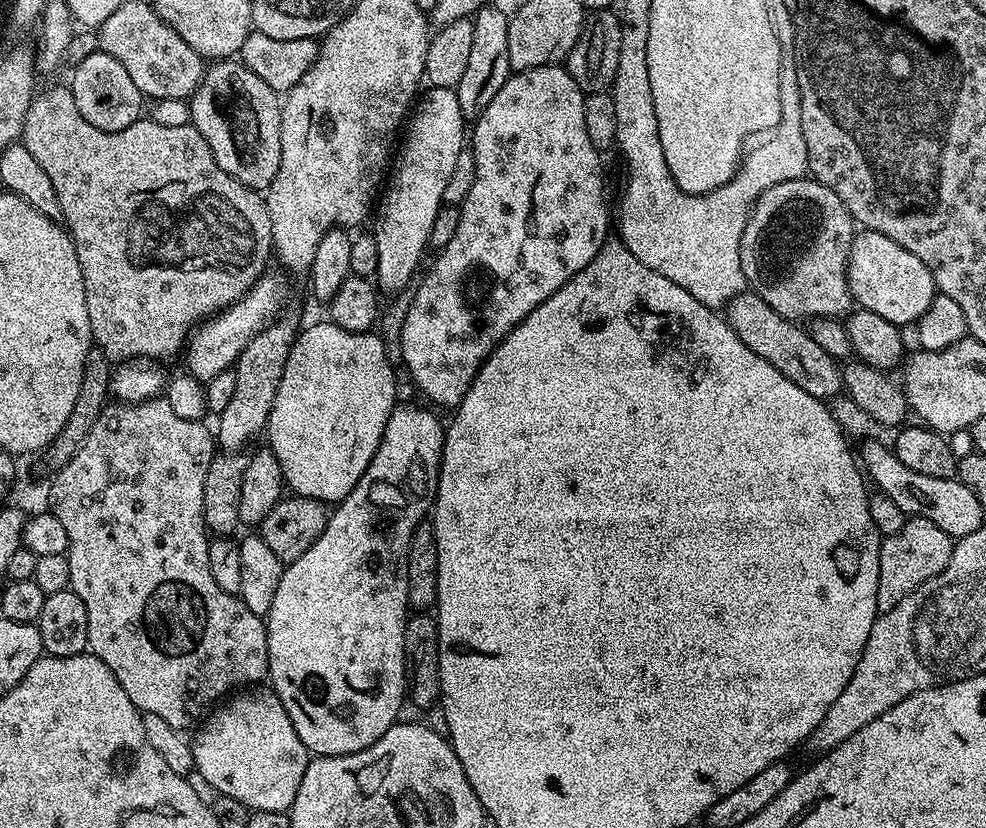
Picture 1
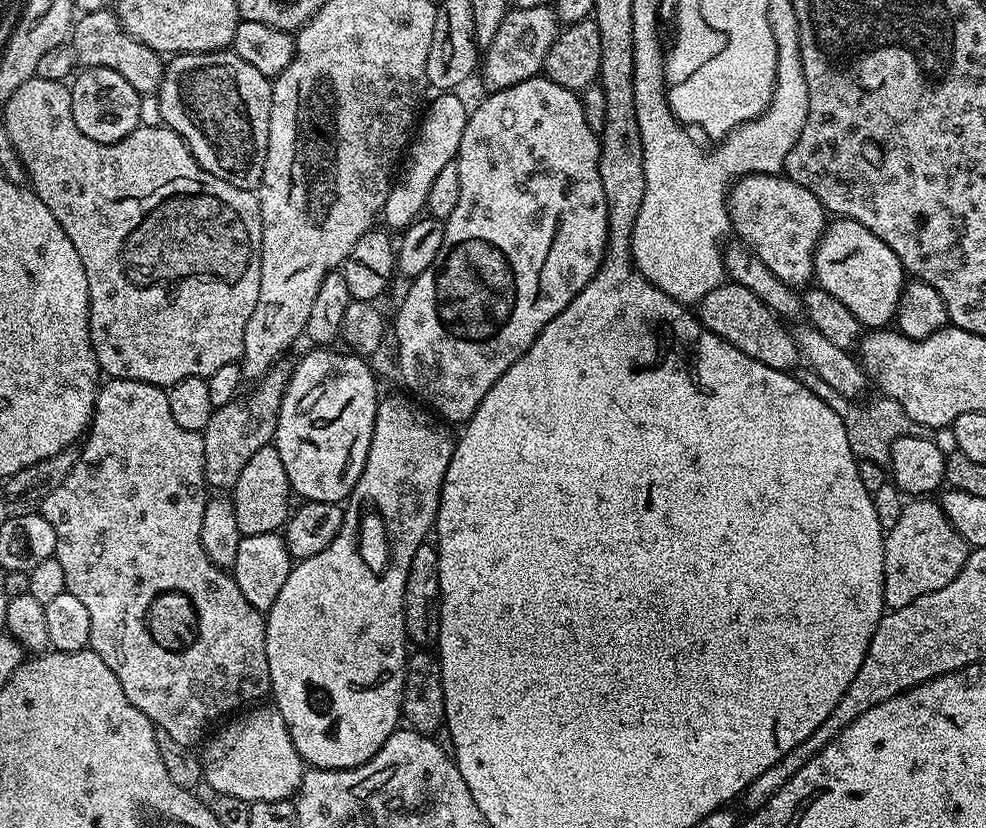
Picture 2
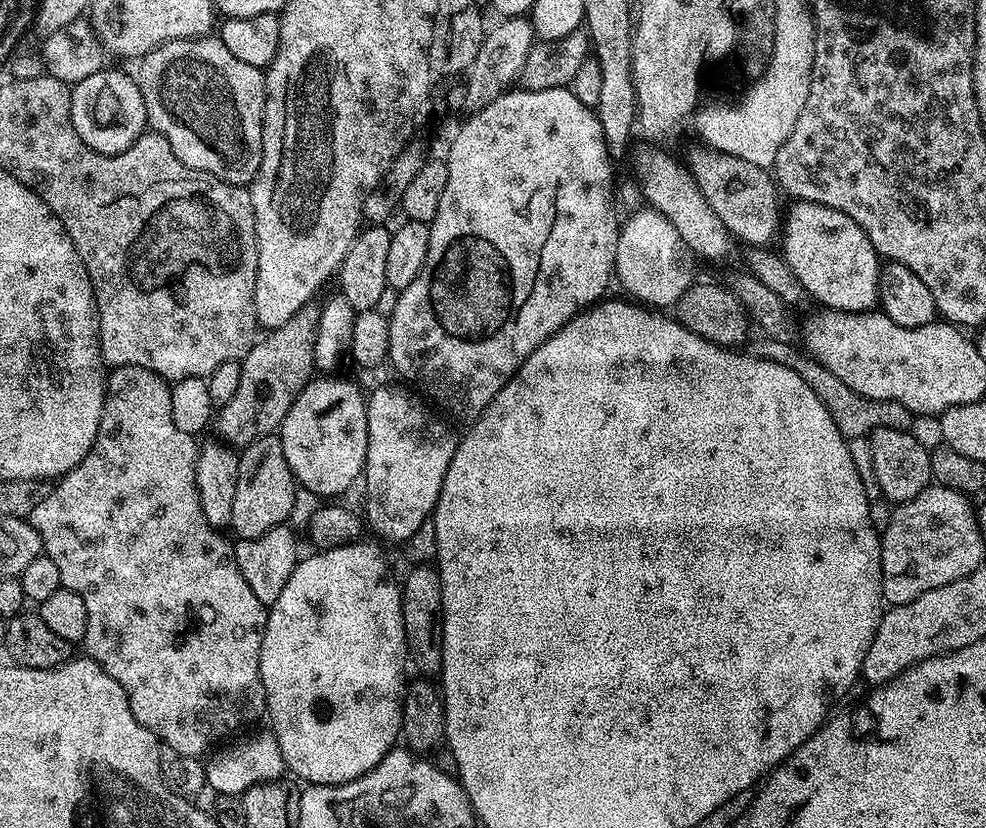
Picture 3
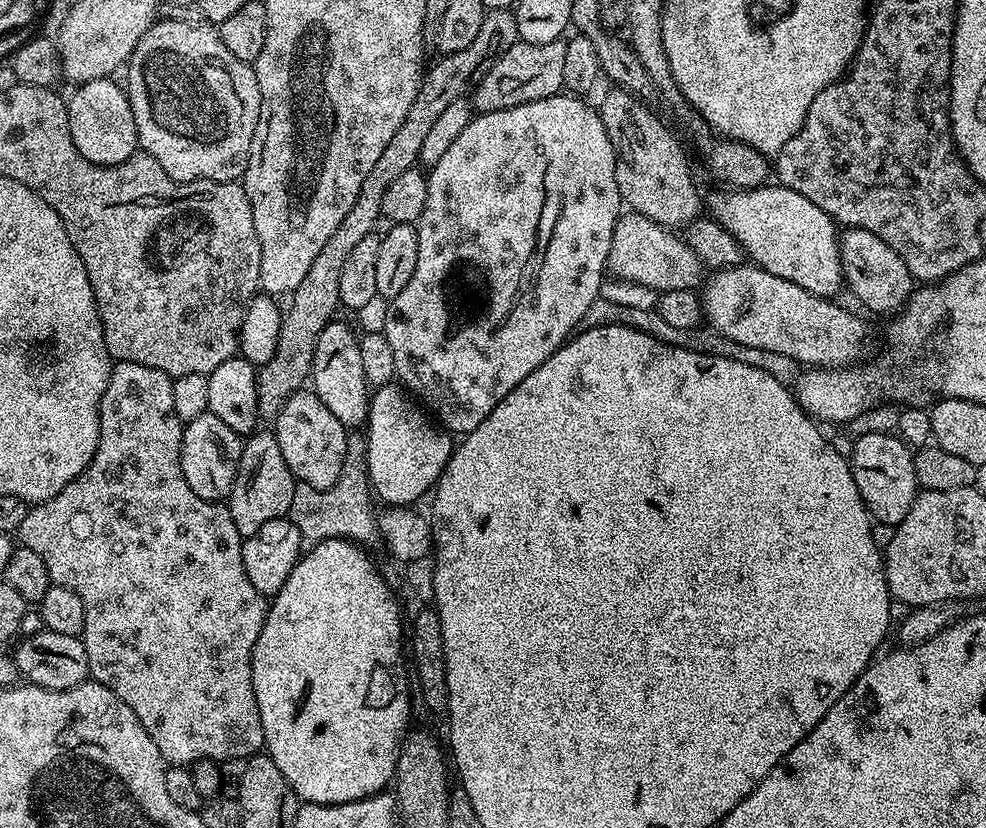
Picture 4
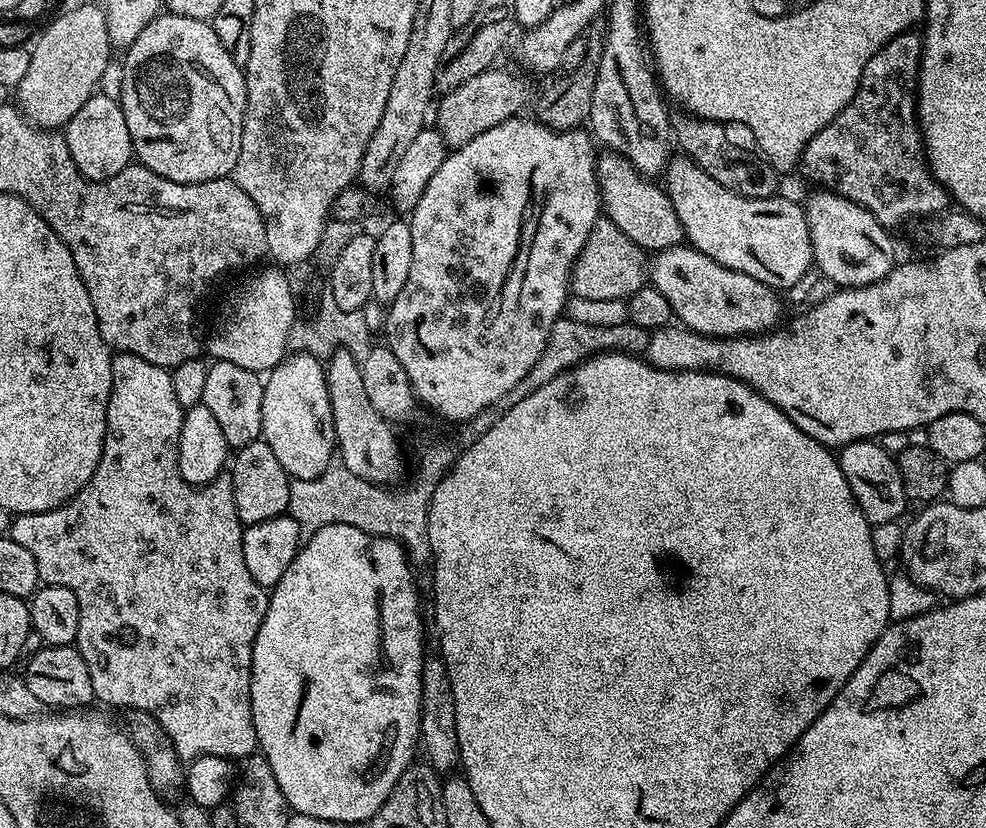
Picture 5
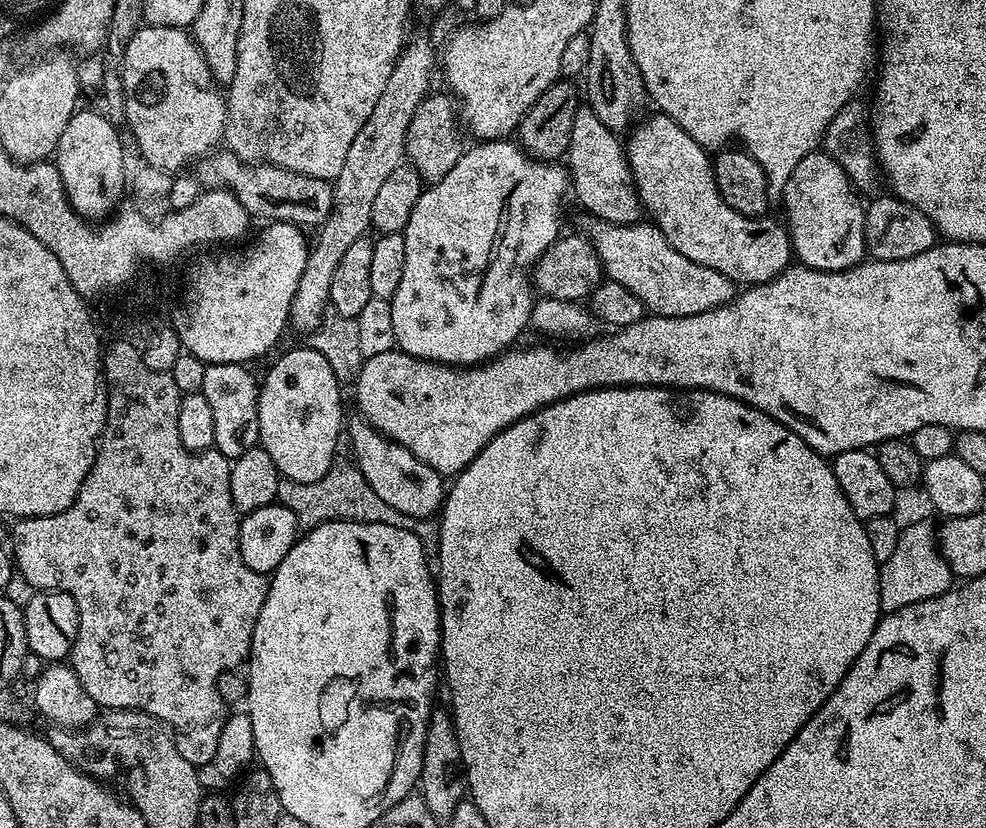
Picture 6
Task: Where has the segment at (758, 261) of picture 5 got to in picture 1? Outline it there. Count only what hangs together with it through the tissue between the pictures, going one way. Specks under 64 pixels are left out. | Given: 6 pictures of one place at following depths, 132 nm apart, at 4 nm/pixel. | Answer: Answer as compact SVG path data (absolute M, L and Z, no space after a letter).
M864 230L853 239L846 275L853 301L897 326L915 325L938 295L936 280L922 258L914 258L910 250L902 250L898 242L877 232Z

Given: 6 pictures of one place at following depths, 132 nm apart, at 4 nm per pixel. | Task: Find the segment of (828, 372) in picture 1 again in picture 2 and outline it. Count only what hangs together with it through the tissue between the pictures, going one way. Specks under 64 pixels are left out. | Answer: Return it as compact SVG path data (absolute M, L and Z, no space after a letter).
M725 282L714 290L710 290L710 294L706 294L700 300L698 319L706 326L706 330L718 334L718 338L730 342L730 346L738 346L738 350L742 350L742 354L750 354L750 358L754 358L766 366L786 372L795 369L801 363L800 351L794 342L791 331L786 327L785 321L777 316L772 309L767 308L754 293L746 290L746 286Z

